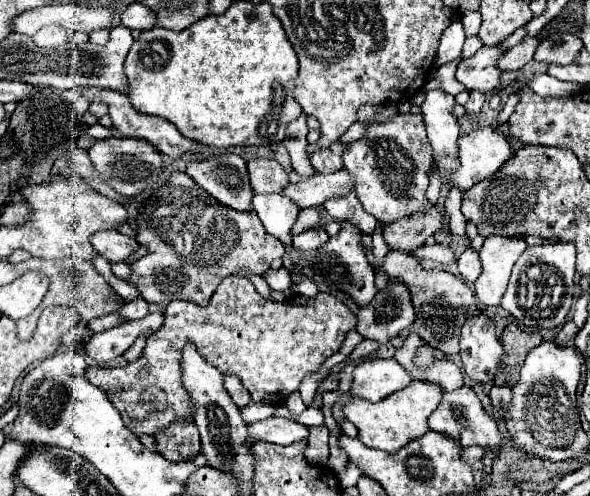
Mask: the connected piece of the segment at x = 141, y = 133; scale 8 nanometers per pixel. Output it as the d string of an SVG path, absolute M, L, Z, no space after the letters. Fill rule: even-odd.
M81 86L81 98L85 98L87 102L99 100L99 102L107 104L107 106L109 106L109 116L111 116L111 120L113 120L113 126L115 126L123 136L143 138L143 140L151 142L157 150L161 150L163 154L167 154L167 156L171 156L171 158L177 158L177 156L187 154L187 152L195 152L195 150L199 148L197 142L193 142L193 140L181 136L181 134L177 132L177 128L175 128L169 120L165 120L165 118L161 118L161 116L149 116L149 114L137 112L137 110L131 106L129 98L127 98L125 94L121 94L121 92L107 90L107 88L99 88L99 86Z

